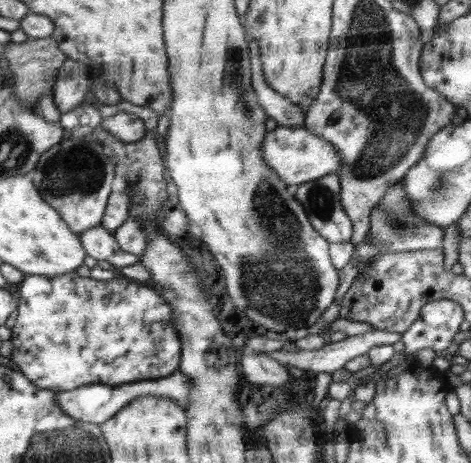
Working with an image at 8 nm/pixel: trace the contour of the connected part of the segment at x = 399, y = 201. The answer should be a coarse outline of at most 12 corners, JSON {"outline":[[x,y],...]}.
{"outline":[[404,181],[370,211],[384,253],[441,248],[444,228],[418,217]]}

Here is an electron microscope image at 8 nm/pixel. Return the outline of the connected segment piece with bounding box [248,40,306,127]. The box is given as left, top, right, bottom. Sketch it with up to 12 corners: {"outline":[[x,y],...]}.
{"outline":[[256,40],[248,41],[252,88],[278,126],[304,127],[300,105],[274,91],[262,72]]}

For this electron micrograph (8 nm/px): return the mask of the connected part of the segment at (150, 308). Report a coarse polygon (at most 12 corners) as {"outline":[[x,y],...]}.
{"outline":[[25,275],[10,359],[38,388],[160,379],[158,291]]}

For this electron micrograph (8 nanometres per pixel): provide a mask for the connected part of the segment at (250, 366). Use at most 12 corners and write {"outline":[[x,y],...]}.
{"outline":[[262,353],[242,356],[243,379],[260,387],[286,387],[284,365]]}

